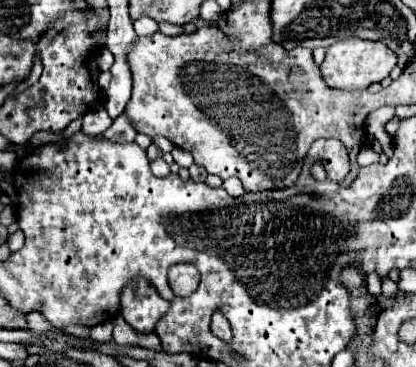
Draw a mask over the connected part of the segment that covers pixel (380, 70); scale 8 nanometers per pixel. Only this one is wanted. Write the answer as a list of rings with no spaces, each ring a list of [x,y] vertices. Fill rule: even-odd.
[[[346,37],[336,41],[326,49],[326,59],[322,61],[322,77],[326,85],[336,87],[336,89],[366,89],[370,83],[378,83],[390,75],[398,61],[398,55],[382,41],[370,41],[370,39],[360,39],[360,37]]]

